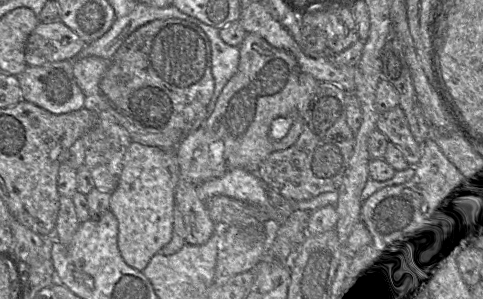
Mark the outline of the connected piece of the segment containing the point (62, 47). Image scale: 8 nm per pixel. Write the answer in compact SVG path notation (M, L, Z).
M62 21L39 22L26 42L25 61L28 66L43 66L63 60L76 60L86 45Z

